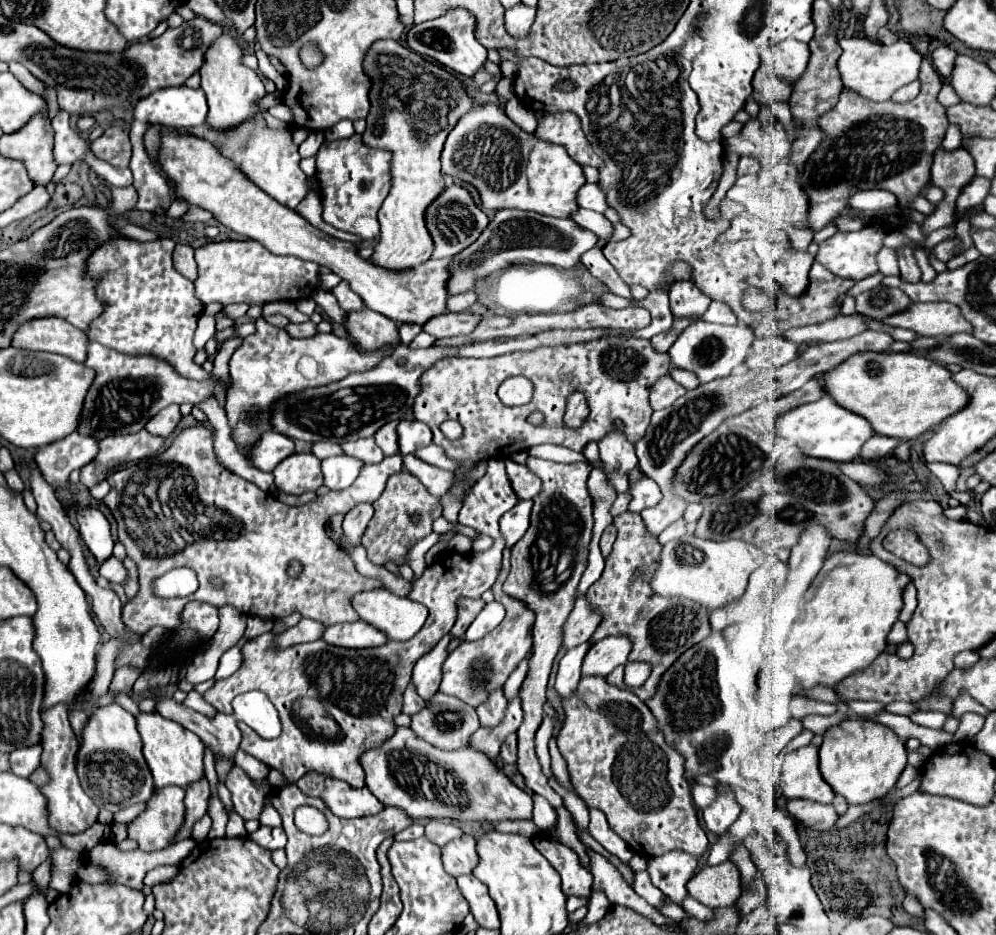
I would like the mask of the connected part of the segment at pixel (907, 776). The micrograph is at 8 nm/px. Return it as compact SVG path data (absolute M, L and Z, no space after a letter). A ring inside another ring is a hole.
M907 765L903 770L903 772L901 773L899 780L897 781L896 787L901 789L907 786L916 778L917 774L918 774L917 768L911 765Z

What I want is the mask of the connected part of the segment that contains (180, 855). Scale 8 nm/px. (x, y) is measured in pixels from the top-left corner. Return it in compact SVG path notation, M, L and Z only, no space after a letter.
M185 840L179 844L172 844L160 851L149 852L121 852L111 842L99 842L93 850L85 852L83 858L93 864L101 864L111 872L111 882L127 884L129 888L141 890L144 886L143 878L149 870L163 864L179 864L187 858L195 848L193 840Z

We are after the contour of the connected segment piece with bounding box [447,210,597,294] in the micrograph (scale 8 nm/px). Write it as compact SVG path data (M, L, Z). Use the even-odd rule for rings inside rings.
M499 210L489 222L489 226L483 230L483 234L477 238L477 242L453 258L455 262L451 266L451 280L447 284L447 290L449 294L469 292L471 286L475 284L475 278L487 276L495 270L501 270L517 262L573 268L579 264L581 256L587 250L591 250L595 244L597 244L597 236L569 218L567 220L551 218L523 210Z

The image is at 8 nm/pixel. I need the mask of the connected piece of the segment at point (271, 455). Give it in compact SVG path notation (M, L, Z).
M267 430L267 434L261 434L259 440L255 440L255 444L251 444L247 458L255 468L259 468L263 472L273 472L273 468L281 460L291 456L293 452L295 452L295 444L291 438L287 438L279 432Z

